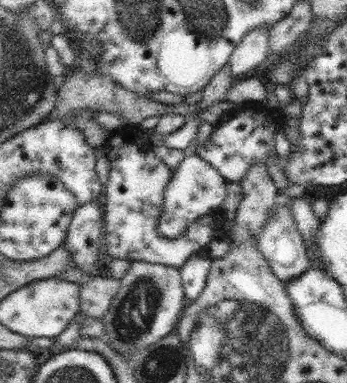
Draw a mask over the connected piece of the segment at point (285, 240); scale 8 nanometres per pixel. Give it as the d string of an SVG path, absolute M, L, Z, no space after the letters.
M278 203L271 211L265 227L255 237L256 246L259 247L265 260L271 265L275 276L278 276L279 280L284 283L300 276L310 267L310 259L308 258L308 250L303 235L299 233L299 228L293 219L292 211L285 206L285 203Z

